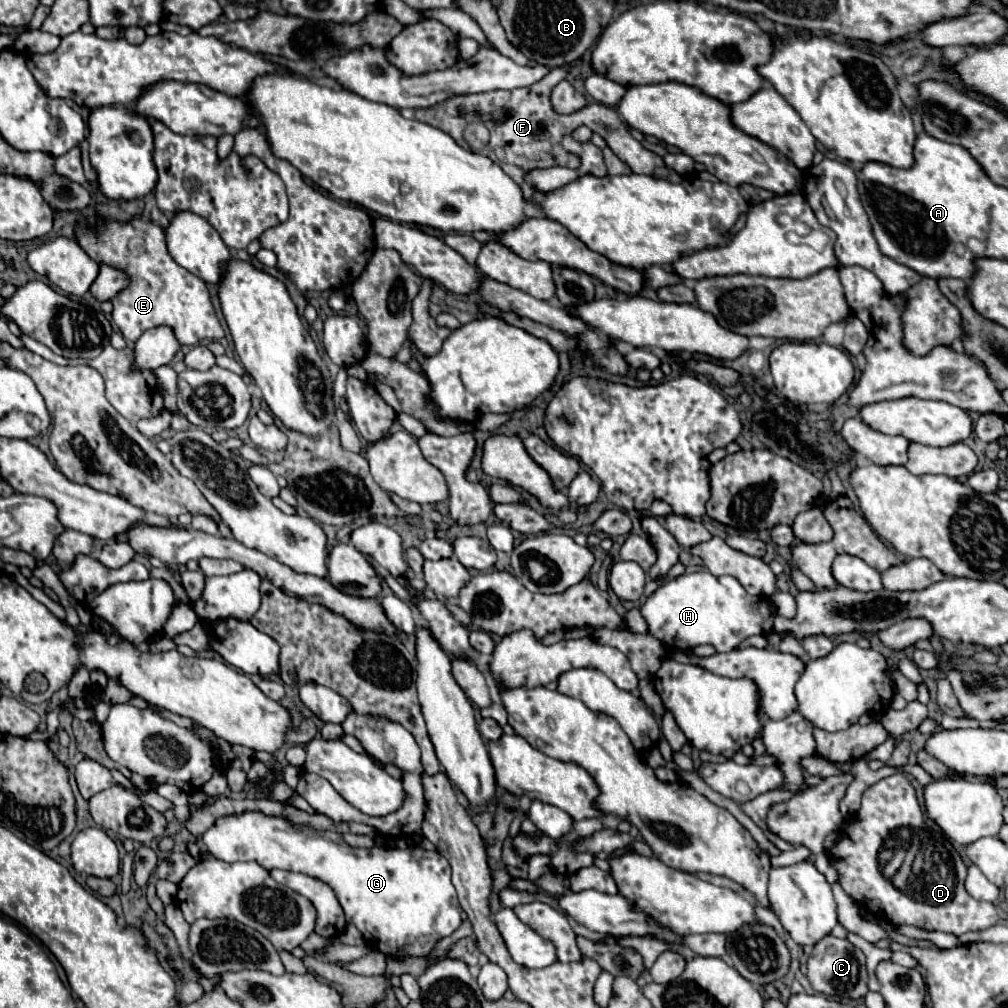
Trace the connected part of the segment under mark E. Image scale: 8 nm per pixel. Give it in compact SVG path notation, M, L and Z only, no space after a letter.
M100 220L94 228L80 226L76 230L78 244L96 262L106 262L114 268L126 270L130 286L112 298L112 318L120 328L122 336L136 342L144 330L156 326L170 326L184 346L196 346L204 340L224 338L224 330L216 318L204 280L178 266L166 250L164 230L144 220L132 220L128 224Z

